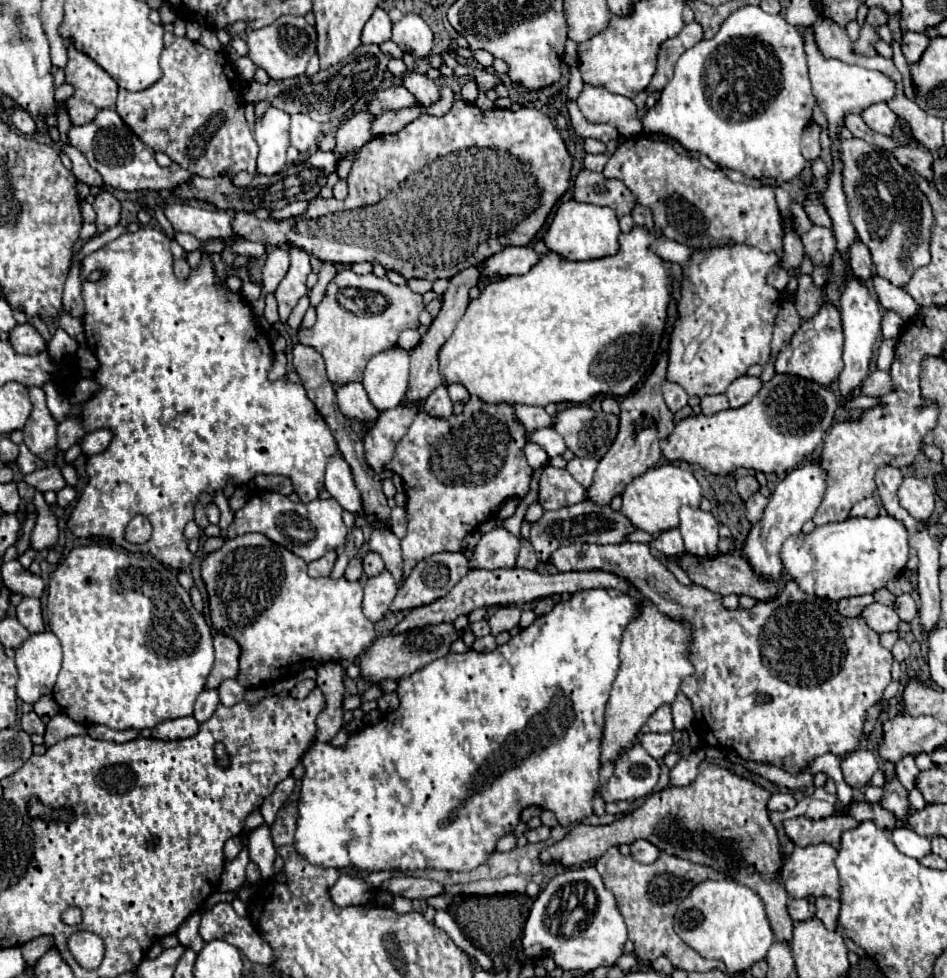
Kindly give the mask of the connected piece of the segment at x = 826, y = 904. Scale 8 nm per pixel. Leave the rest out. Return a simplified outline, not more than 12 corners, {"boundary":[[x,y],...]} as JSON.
{"boundary":[[816,898],[816,918],[838,928],[838,900]]}

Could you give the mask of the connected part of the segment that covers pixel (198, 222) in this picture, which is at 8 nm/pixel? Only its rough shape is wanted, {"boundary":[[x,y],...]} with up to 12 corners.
{"boundary":[[176,200],[164,214],[176,232],[240,240],[234,212]]}

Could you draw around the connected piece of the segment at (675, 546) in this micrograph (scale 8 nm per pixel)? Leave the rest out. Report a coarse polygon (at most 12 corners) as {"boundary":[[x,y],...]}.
{"boundary":[[678,528],[660,532],[652,540],[664,556],[686,552]]}

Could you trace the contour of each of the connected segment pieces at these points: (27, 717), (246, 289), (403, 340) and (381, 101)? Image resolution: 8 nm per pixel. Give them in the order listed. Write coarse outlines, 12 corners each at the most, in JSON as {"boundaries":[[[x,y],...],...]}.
{"boundaries":[[[36,712],[22,714],[20,726],[28,734],[44,734]],[[249,281],[243,283],[242,296],[252,303],[259,299],[261,288]],[[404,330],[398,346],[414,350],[422,340],[418,330]],[[404,86],[380,90],[368,104],[376,118],[388,110],[416,106]]]}

